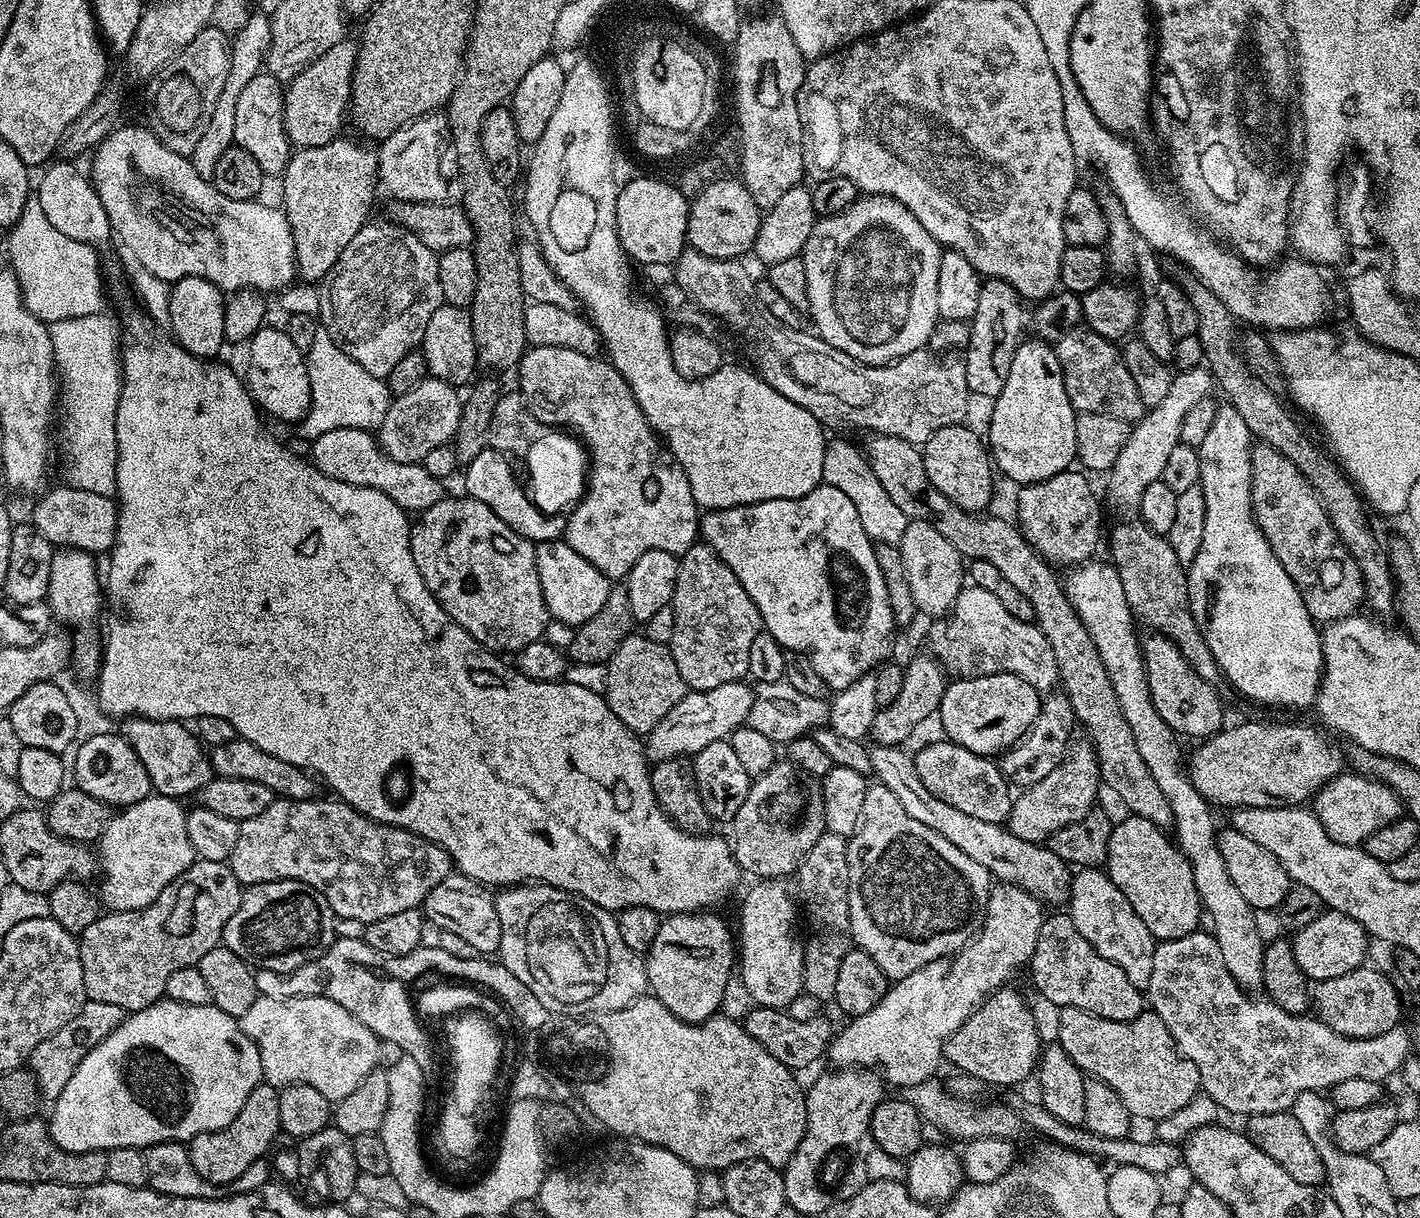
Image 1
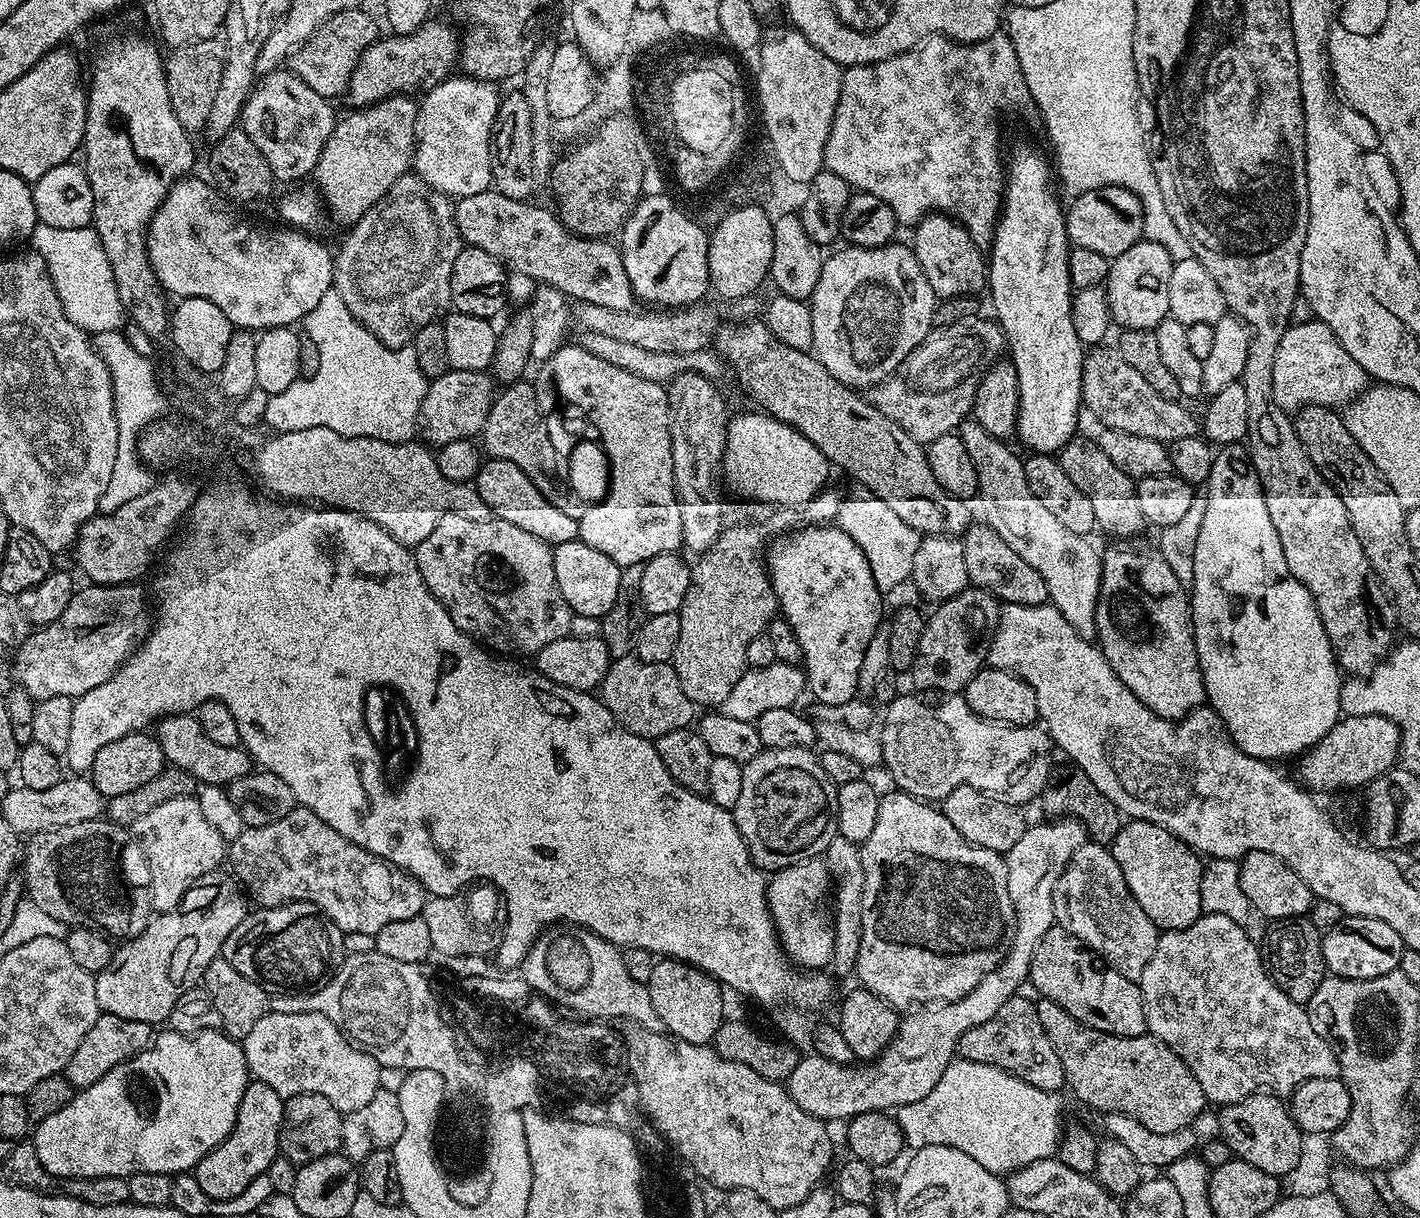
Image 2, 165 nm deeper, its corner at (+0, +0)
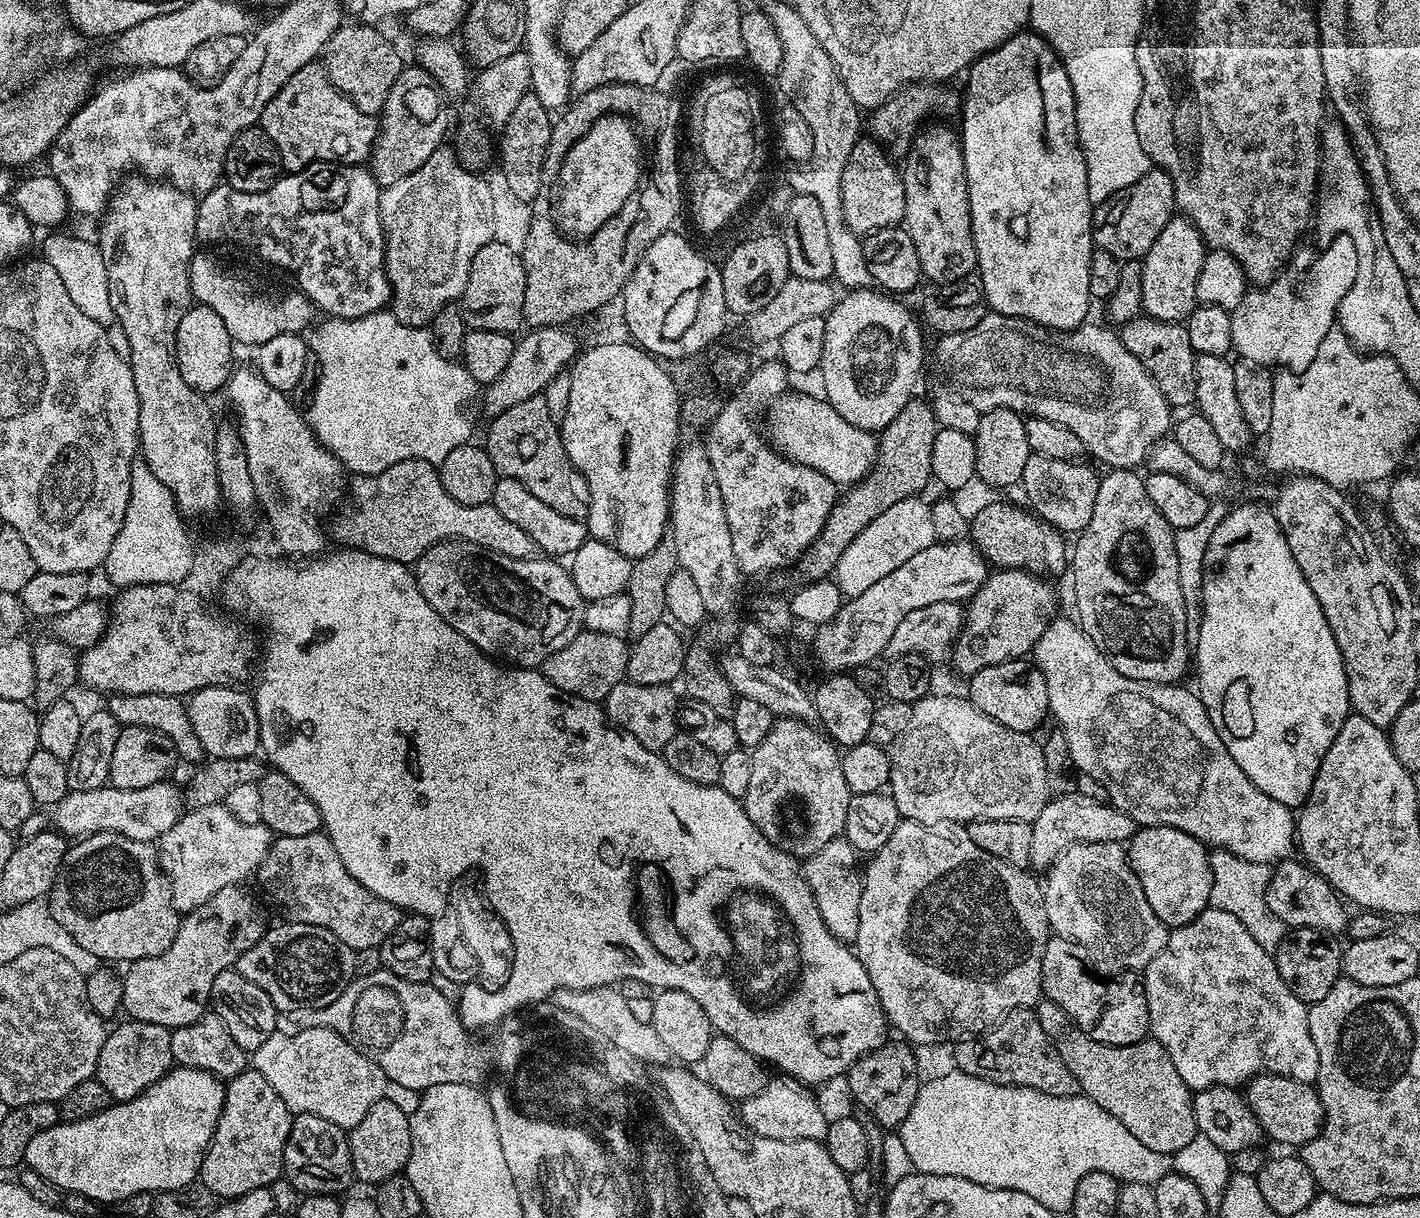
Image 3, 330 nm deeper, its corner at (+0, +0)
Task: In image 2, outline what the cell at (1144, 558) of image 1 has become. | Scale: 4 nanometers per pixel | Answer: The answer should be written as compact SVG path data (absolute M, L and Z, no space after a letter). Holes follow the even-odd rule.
M1077 434L1066 441L1060 448L1058 459L1062 470L1066 470L1070 482L1090 498L1090 506L1094 506L1096 527L1102 533L1109 532L1117 536L1117 541L1124 542L1127 536L1136 536L1146 528L1142 518L1142 509L1138 507L1138 494L1136 493L1136 480L1127 476L1114 462L1110 462L1105 452L1095 439L1087 440L1083 434Z

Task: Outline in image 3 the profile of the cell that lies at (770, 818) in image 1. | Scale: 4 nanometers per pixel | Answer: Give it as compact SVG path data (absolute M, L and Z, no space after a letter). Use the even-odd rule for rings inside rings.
M791 718L777 719L770 734L766 734L766 738L751 749L751 754L754 767L750 787L742 803L752 825L762 830L764 837L775 848L782 849L790 856L807 858L843 833L846 810L854 793L846 786L846 778L842 775L841 753L837 745L819 727Z

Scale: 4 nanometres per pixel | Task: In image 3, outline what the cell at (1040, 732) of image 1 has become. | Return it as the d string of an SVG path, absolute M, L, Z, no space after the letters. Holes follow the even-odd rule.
M929 694L911 705L908 721L904 725L899 725L895 738L891 744L887 745L888 757L890 758L890 794L894 798L894 802L898 806L901 817L905 820L913 820L919 824L939 825L940 820L949 820L952 826L967 826L973 820L1026 820L1033 821L1038 818L1038 814L1042 814L1042 810L1047 806L1050 799L1048 791L1048 779L1046 778L1046 758L1044 757L1044 749L1039 739L1035 735L1019 732L1018 730L1010 730L1006 726L1002 726L998 722L994 722L994 718L990 718L986 714L982 714L982 710L978 710L972 705L972 701L960 696L935 696Z

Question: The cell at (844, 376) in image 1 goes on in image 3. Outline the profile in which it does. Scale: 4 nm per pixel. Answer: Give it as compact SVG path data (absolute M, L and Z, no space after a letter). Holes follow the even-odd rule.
M992 312L984 316L982 322L978 322L978 326L974 330L949 332L941 335L939 337L940 345L936 348L936 360L944 367L945 374L952 379L951 387L966 397L980 413L983 414L995 408L1009 408L1028 416L1050 418L1050 422L1058 422L1058 426L1066 426L1066 430L1078 434L1078 438L1082 438L1084 443L1085 453L1089 457L1092 455L1093 461L1101 460L1102 463L1108 464L1104 466L1109 469L1131 468L1136 470L1141 467L1139 464L1143 465L1147 461L1149 450L1173 431L1174 412L1166 402L1162 390L1158 390L1154 378L1150 378L1150 374L1142 366L1142 362L1138 362L1138 358L1134 358L1134 354L1130 354L1130 350L1126 350L1126 346L1122 346L1119 335L1111 327L1108 327L1109 329L1103 328L1100 324L1092 323L1079 324L1078 327L1070 329L1069 332L1058 332L1055 328L1047 328L1041 324L1036 324L1033 320L1020 320L1017 316L1004 316L1001 312Z

